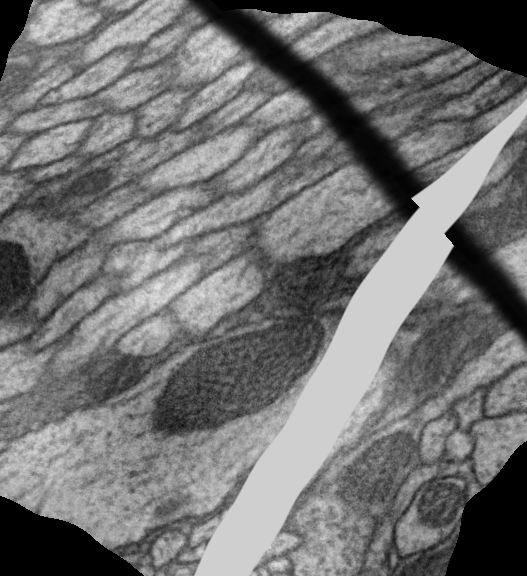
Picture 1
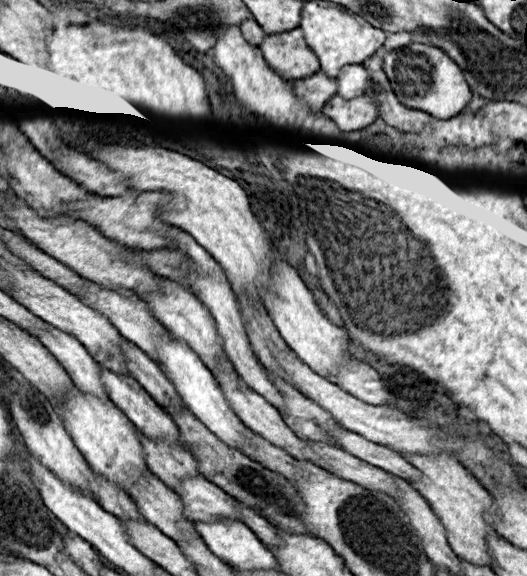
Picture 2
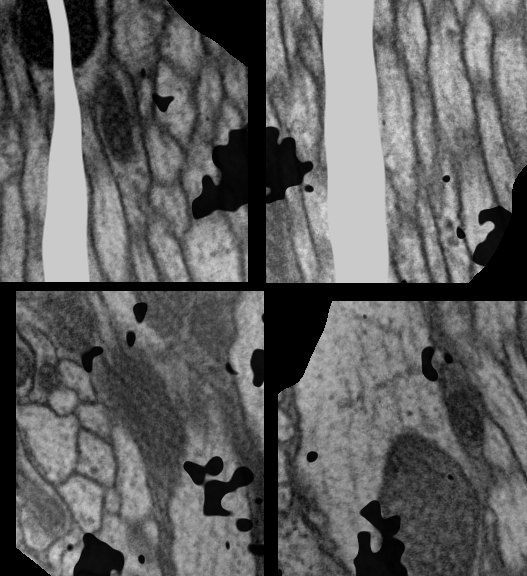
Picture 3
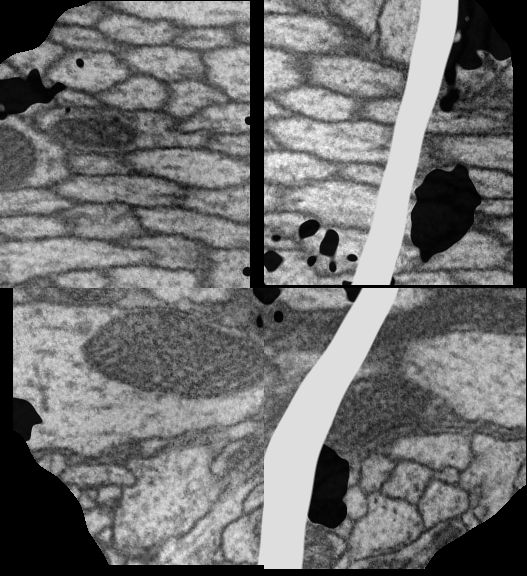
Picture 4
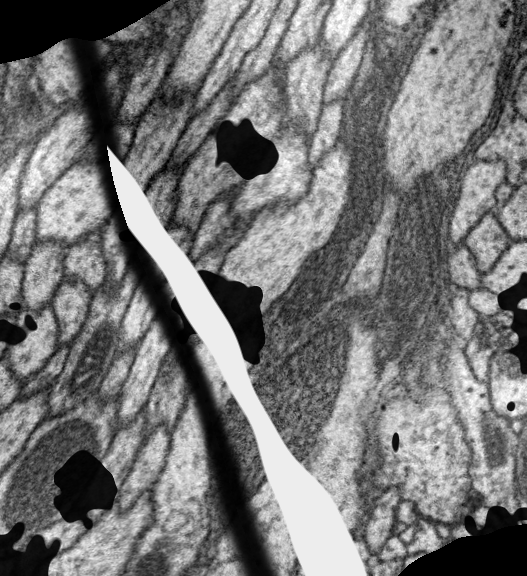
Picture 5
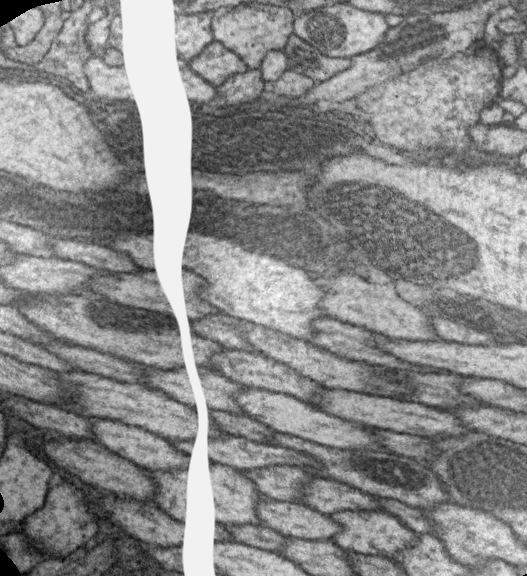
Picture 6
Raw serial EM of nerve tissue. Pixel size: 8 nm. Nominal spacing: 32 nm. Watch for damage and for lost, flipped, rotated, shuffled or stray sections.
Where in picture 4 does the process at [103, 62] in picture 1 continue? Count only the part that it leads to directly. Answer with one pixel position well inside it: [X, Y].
[118, 28]

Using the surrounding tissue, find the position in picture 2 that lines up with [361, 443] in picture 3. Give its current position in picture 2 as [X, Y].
[479, 269]

